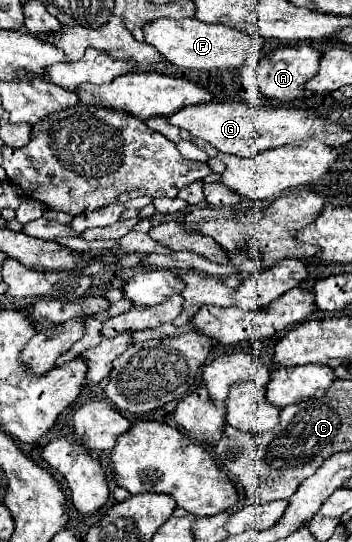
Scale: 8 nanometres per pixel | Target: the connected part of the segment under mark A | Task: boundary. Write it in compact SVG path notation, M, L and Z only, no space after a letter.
M297 44L297 46L285 46L277 48L271 52L269 58L261 58L257 66L257 88L263 96L273 98L273 100L295 100L303 96L305 82L313 78L319 70L319 60L321 52L315 46L307 44Z

